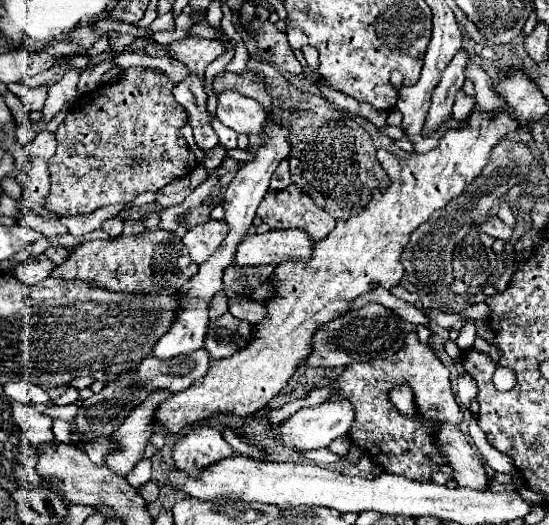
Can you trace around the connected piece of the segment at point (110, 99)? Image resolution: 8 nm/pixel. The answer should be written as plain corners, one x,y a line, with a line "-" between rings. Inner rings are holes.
132,67
120,81
82,95
56,129
58,147
48,161
48,212
38,204
32,210
47,218
84,215
106,205
130,203
140,193
158,191
172,179
192,173
196,157
180,133
188,115
176,103
172,87
168,77

